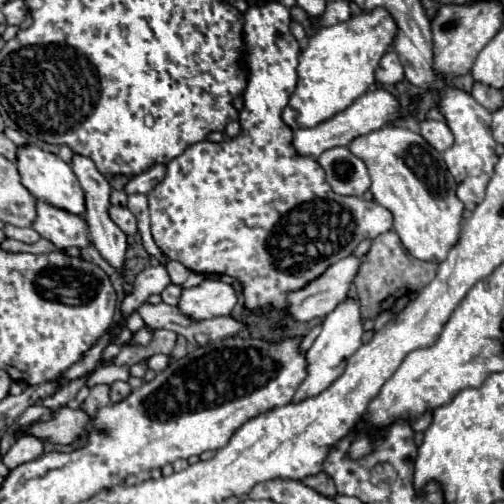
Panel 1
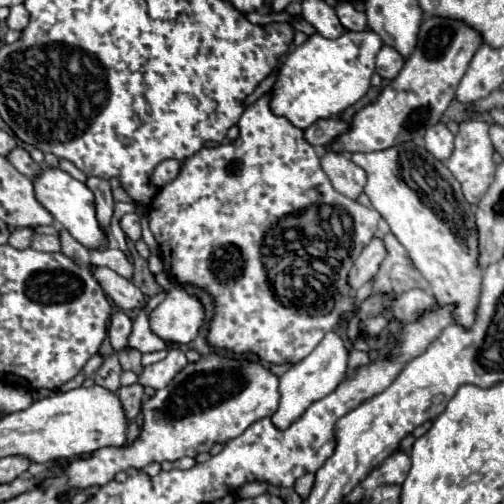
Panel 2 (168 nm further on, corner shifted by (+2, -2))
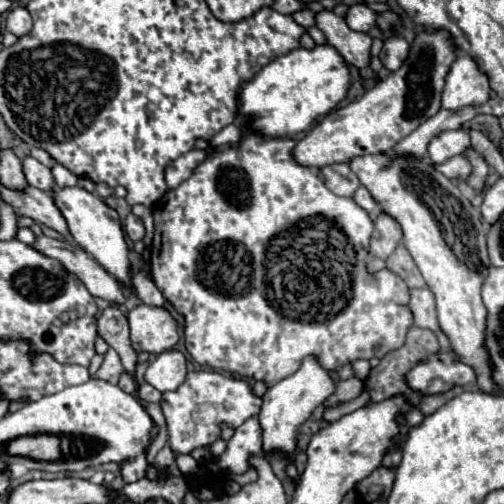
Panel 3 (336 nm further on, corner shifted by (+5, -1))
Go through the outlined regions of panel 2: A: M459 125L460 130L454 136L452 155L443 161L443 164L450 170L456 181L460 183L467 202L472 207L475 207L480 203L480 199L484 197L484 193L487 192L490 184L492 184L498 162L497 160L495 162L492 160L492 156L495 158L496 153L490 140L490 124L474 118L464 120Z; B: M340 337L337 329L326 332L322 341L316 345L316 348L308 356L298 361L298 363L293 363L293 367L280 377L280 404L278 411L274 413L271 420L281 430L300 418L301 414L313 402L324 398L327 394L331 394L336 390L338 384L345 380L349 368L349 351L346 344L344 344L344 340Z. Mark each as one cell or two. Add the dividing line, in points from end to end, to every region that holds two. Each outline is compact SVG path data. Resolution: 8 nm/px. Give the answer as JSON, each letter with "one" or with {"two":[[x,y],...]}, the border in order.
{"A":"one","B":"one"}

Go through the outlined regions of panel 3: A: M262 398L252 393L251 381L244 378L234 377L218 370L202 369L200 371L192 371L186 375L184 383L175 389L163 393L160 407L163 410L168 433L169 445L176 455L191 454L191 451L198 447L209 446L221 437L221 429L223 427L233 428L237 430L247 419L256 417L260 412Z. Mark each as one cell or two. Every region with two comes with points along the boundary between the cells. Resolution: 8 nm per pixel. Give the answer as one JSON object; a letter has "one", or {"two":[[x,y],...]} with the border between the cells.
{"A":"one"}

